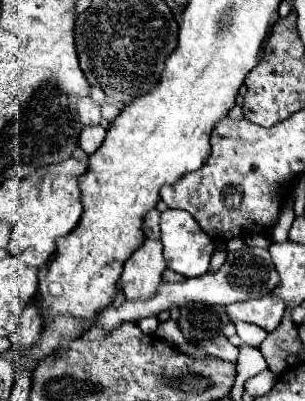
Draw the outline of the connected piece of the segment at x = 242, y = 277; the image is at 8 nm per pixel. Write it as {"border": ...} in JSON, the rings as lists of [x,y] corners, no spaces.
{"border":[[[246,246],[242,250],[228,252],[224,266],[214,274],[204,274],[200,278],[188,278],[184,282],[174,282],[174,284],[162,282],[160,292],[148,302],[146,300],[138,300],[138,302],[126,300],[120,308],[110,306],[110,308],[102,310],[102,314],[98,314],[98,320],[94,326],[112,330],[122,322],[138,322],[140,318],[146,318],[146,316],[158,316],[162,310],[168,310],[172,304],[174,306],[186,306],[190,302],[202,302],[202,304],[226,306],[226,304],[232,304],[238,300],[250,300],[250,298],[270,294],[276,284],[278,284],[278,278],[276,278],[276,270],[274,270],[274,264],[270,260],[270,254],[264,248]]]}

